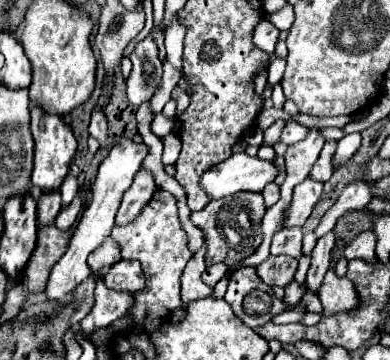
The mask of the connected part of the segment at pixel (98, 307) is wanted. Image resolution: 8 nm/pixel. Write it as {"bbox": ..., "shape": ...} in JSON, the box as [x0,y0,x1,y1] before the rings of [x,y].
{"bbox":[79,278,133,338],"shape":[[[103,278],[95,280],[95,300],[97,302],[93,310],[79,322],[83,338],[89,338],[99,328],[107,328],[113,320],[123,316],[133,306],[133,294],[109,290],[101,280]]]}

